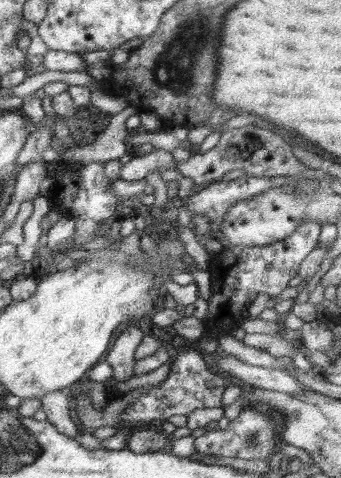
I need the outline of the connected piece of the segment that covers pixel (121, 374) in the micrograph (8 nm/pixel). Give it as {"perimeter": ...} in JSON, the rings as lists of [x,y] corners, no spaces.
{"perimeter":[[[133,324],[115,337],[105,357],[105,361],[111,365],[113,379],[124,381],[135,375],[136,350],[141,346],[146,332],[146,326]]]}

